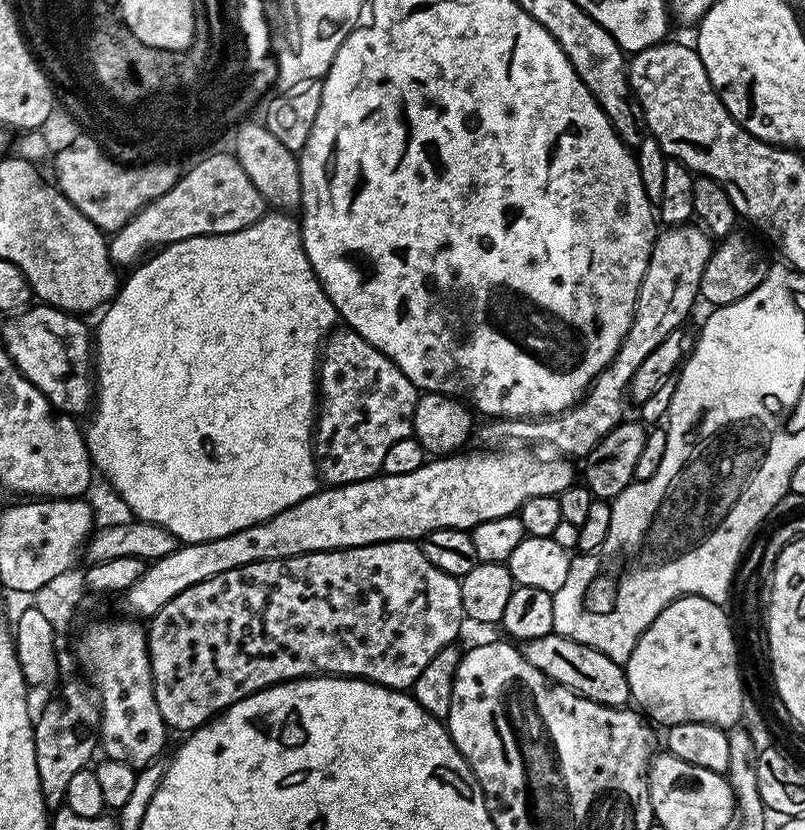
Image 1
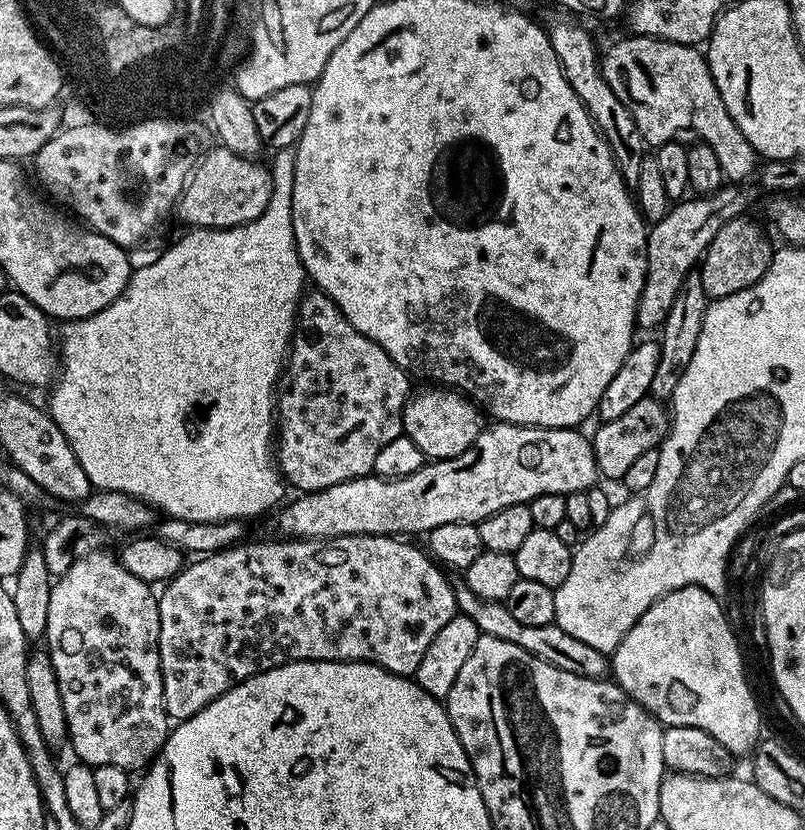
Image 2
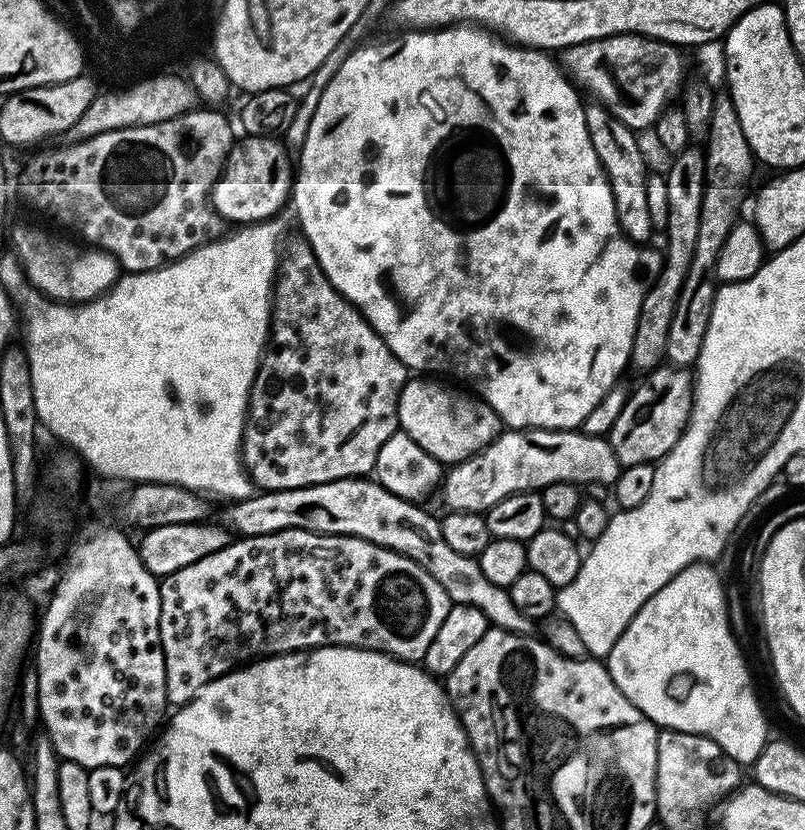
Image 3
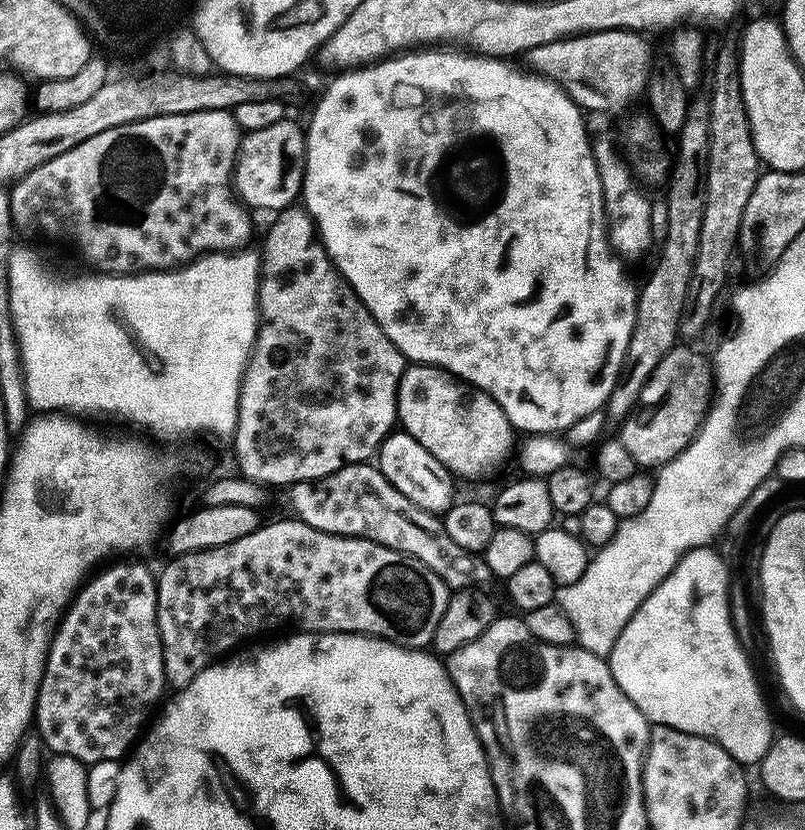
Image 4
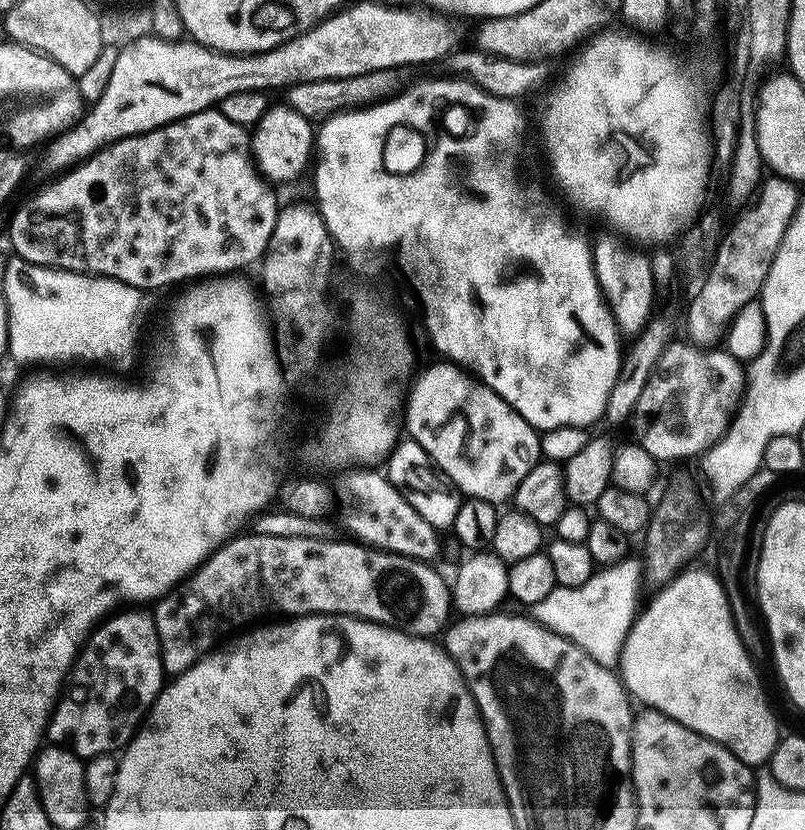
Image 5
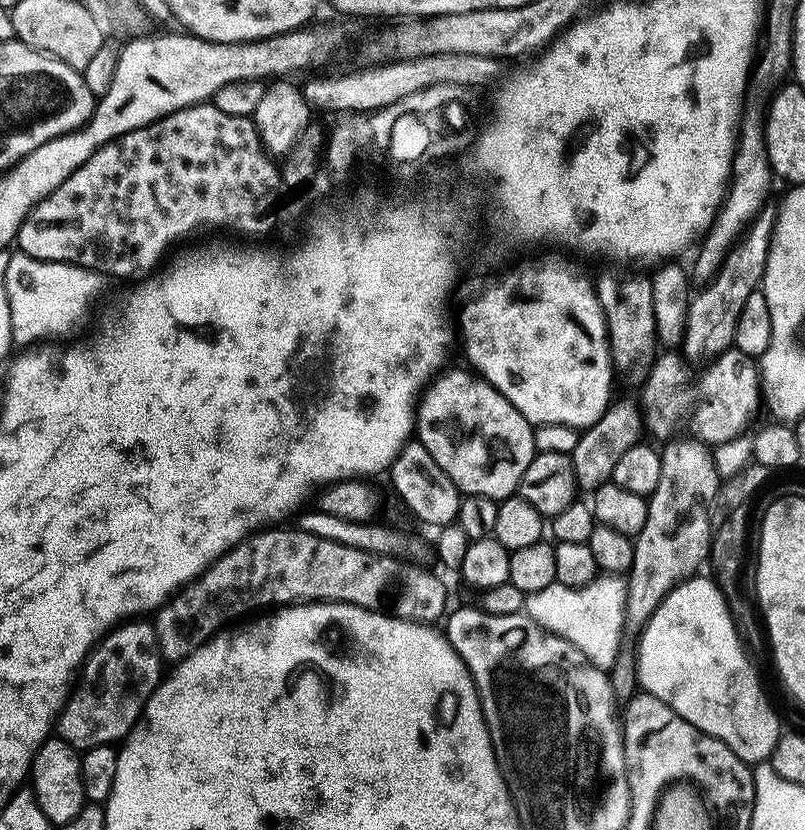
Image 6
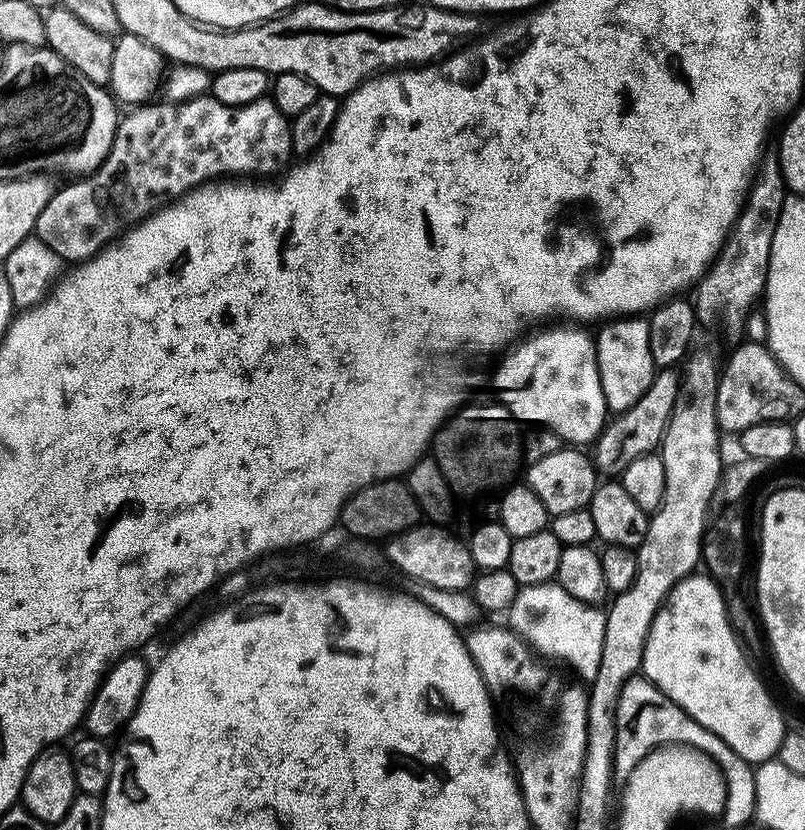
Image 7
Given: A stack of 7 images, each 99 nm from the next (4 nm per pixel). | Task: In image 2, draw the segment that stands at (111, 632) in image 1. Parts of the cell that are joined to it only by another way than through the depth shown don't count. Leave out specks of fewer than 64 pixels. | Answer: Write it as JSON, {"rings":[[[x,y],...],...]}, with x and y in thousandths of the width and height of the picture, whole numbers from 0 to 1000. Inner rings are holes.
{"rings":[[[116,669],[114,680],[96,677],[68,700],[61,725],[57,784],[84,876],[83,895],[96,917],[120,925],[147,923],[160,928],[183,927],[206,894],[211,869],[199,806],[199,725],[190,705],[166,696],[143,669]]]}

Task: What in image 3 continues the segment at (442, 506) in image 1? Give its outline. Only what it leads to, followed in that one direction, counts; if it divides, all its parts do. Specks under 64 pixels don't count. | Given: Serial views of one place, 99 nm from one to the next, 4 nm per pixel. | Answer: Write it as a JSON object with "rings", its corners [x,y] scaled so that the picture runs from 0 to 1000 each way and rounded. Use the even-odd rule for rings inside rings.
{"rings":[[[658,516],[655,518],[626,518],[616,529],[607,533],[596,545],[586,551],[563,559],[550,570],[553,613],[564,617],[595,617],[598,619],[612,612],[624,600],[634,600],[634,595],[645,593],[670,593],[688,581],[708,581],[717,586],[738,582],[764,584],[770,575],[773,560],[763,547],[763,542],[749,525],[729,525],[724,518],[697,518],[693,516]]]}

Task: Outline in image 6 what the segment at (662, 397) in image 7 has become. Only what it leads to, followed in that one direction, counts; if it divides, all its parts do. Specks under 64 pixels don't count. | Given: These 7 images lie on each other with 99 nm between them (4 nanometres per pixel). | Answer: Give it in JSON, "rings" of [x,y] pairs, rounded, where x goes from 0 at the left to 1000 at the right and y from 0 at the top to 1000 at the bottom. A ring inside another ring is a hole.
{"rings":[[[770,482],[757,486],[755,493],[748,499],[748,504],[743,504],[743,508],[738,508],[732,516],[720,520],[720,531],[718,537],[713,537],[709,545],[711,560],[714,564],[716,580],[722,589],[739,590],[747,588],[748,584],[757,582],[760,577],[760,567],[763,561],[768,561],[768,552],[773,552],[773,547],[778,547],[778,542],[783,542],[788,536],[796,534],[799,522],[802,516],[802,501],[798,495],[796,488],[790,487],[785,482]]]}

